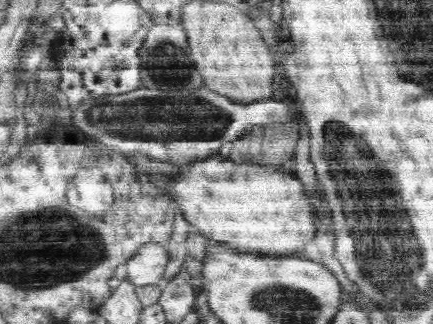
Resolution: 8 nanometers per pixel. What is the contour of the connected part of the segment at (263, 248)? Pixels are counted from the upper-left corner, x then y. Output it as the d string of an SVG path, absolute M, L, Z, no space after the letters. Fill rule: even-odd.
M217 154L191 165L183 172L185 174L175 176L173 184L167 187L169 194L183 207L185 217L197 227L198 232L213 242L224 244L234 251L281 258L299 256L301 252L307 250L311 240L317 236L319 218L315 214L313 198L307 194L305 184L299 178L291 174L283 174L281 169L275 170L272 166L260 164L238 166L229 158L225 160Z

